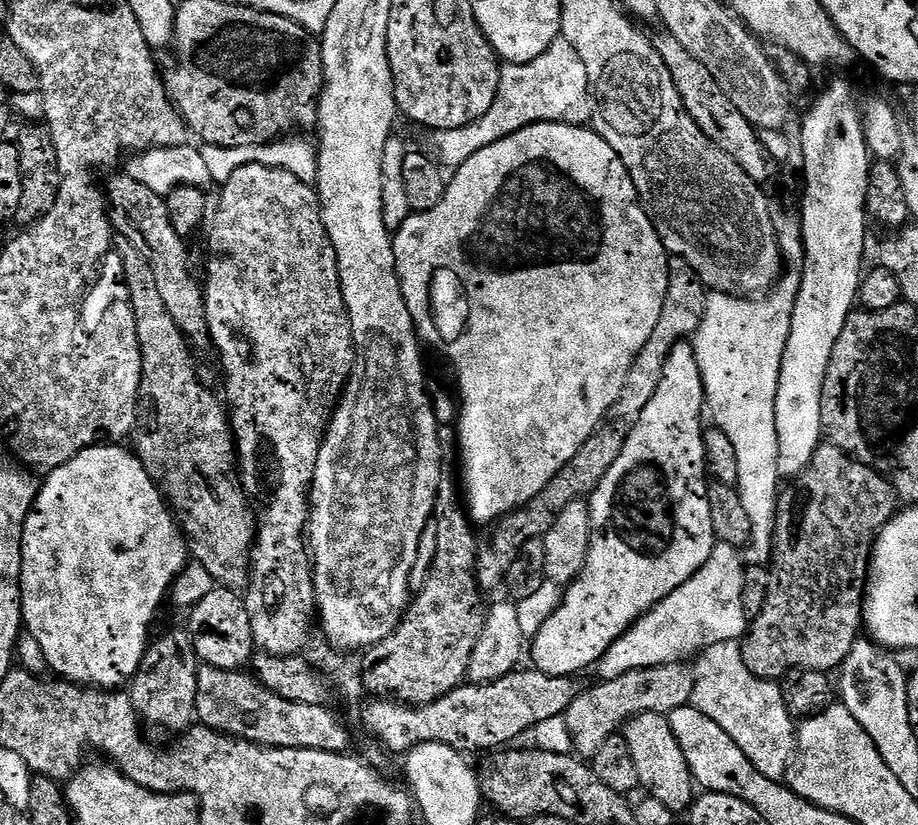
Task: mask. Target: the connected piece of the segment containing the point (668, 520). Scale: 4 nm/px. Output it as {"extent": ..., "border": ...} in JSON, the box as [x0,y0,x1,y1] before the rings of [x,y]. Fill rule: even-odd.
{"extent":[530,342,718,677],"border":[[[681,342],[670,350],[670,358],[666,358],[662,382],[658,382],[654,398],[650,398],[646,410],[635,417],[633,428],[627,429],[622,454],[618,454],[614,466],[606,470],[606,478],[598,482],[588,500],[592,533],[586,566],[579,578],[563,589],[560,605],[536,636],[531,637],[530,660],[532,656],[531,667],[535,671],[547,676],[575,677],[583,668],[599,665],[614,642],[645,619],[653,606],[674,594],[682,582],[694,578],[694,574],[702,570],[706,558],[710,558],[718,541],[710,520],[710,484],[705,479],[705,425],[700,424],[700,415],[705,412],[704,383],[694,350],[691,343]]]}

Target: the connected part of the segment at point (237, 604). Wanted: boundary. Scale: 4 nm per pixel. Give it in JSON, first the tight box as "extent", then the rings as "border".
{"extent":[186,586,256,672],"border":[[[216,586],[206,598],[191,607],[190,615],[192,617],[188,620],[186,631],[201,665],[234,672],[243,669],[244,663],[247,665],[253,659],[256,643],[250,626],[250,614],[247,603],[237,593]]]}

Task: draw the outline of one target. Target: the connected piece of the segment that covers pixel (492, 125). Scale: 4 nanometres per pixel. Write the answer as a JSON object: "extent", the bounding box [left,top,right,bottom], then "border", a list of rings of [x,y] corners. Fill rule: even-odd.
{"extent":[432,36,593,170],"border":[[[562,36],[529,64],[505,63],[500,70],[500,85],[494,98],[494,106],[482,114],[470,126],[454,130],[433,131],[432,148],[435,159],[445,169],[455,170],[463,166],[478,150],[486,150],[494,142],[514,134],[531,124],[587,125],[592,119],[593,99],[588,87],[586,66],[582,66],[573,44]],[[561,48],[565,52],[556,52]]]}

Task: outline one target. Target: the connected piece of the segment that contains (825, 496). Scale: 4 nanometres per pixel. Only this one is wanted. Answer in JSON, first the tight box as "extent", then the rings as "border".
{"extent":[741,443,898,682],"border":[[[821,443],[819,450],[814,454],[810,466],[801,476],[795,477],[792,484],[779,493],[776,505],[776,525],[774,526],[774,542],[772,543],[772,562],[770,573],[772,577],[768,580],[768,597],[764,600],[764,605],[760,608],[760,613],[754,616],[750,627],[743,637],[741,643],[742,658],[750,672],[758,679],[780,682],[789,673],[796,671],[816,671],[832,674],[844,663],[844,659],[852,652],[852,647],[862,636],[862,621],[864,619],[864,593],[866,591],[866,581],[868,570],[872,562],[872,547],[876,545],[876,535],[881,532],[892,521],[892,517],[898,511],[898,497],[893,490],[888,477],[881,476],[872,468],[867,468],[865,464],[860,464],[857,460],[844,453],[840,448],[835,448],[830,443]]]}

